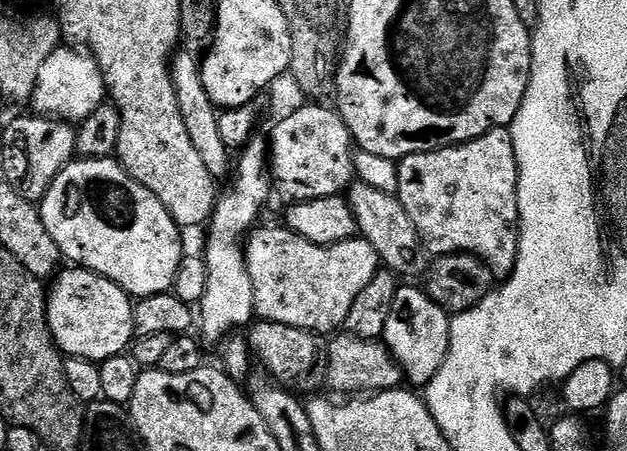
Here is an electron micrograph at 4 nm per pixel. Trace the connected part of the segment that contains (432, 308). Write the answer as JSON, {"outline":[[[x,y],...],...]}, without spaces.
{"outline":[[[400,286],[397,290],[381,340],[399,364],[404,381],[412,389],[423,390],[435,377],[437,370],[441,370],[441,362],[445,362],[445,354],[449,350],[451,316],[437,306],[437,302],[433,302],[422,287],[415,287],[419,286]]]}

